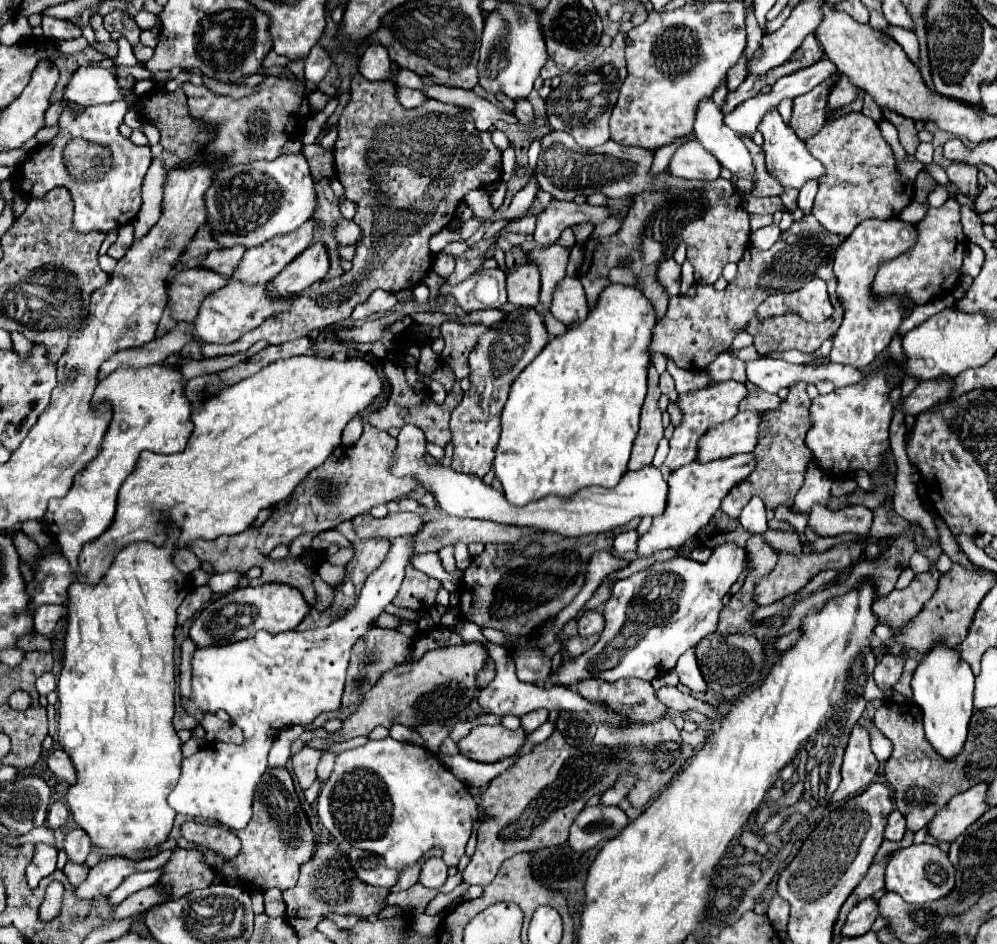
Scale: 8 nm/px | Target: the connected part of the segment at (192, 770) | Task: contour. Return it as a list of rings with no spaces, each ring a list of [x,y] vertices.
[[[415,536],[395,538],[385,562],[369,574],[357,606],[325,628],[279,634],[259,630],[253,638],[241,642],[195,650],[191,658],[193,694],[191,698],[181,698],[183,712],[201,722],[205,714],[225,710],[243,730],[245,744],[207,744],[201,752],[183,760],[181,778],[167,798],[175,812],[215,820],[231,830],[241,830],[249,824],[253,792],[267,768],[269,738],[285,726],[309,726],[319,714],[339,708],[349,652],[395,598],[405,578],[405,568],[413,558],[413,544]]]

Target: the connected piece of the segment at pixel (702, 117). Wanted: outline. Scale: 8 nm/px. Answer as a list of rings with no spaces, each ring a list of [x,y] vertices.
[[[713,100],[699,104],[695,118],[695,136],[715,158],[737,178],[747,178],[755,184],[755,164],[741,136],[723,124],[721,110]]]

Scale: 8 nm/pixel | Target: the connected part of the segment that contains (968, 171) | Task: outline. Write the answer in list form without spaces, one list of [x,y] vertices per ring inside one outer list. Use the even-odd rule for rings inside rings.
[[[951,164],[947,168],[947,176],[959,188],[961,194],[975,196],[979,192],[977,166],[973,166],[973,164]]]

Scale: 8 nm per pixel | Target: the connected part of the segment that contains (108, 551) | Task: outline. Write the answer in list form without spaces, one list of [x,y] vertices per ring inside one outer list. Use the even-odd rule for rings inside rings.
[[[307,354],[307,356],[295,356],[295,358],[287,358],[287,360],[277,360],[277,362],[269,364],[267,368],[263,368],[261,372],[257,372],[255,376],[245,378],[245,380],[233,384],[231,388],[223,390],[223,394],[217,394],[217,396],[205,400],[205,404],[191,416],[195,428],[193,428],[193,434],[191,434],[191,438],[189,438],[189,442],[187,442],[187,448],[185,448],[183,452],[173,454],[173,456],[159,456],[159,454],[153,454],[153,452],[143,452],[143,454],[141,454],[141,460],[137,462],[135,472],[125,480],[125,484],[123,484],[121,490],[119,490],[117,514],[115,514],[115,520],[113,520],[111,528],[109,528],[103,536],[99,536],[97,540],[89,542],[89,544],[83,548],[83,552],[79,554],[79,568],[77,568],[77,572],[69,568],[69,562],[65,560],[63,554],[49,554],[49,556],[45,556],[45,558],[41,558],[41,560],[37,562],[37,566],[35,566],[35,580],[33,580],[31,584],[27,584],[27,594],[31,596],[33,610],[35,610],[37,606],[41,606],[41,604],[65,604],[65,602],[67,602],[67,588],[69,588],[69,584],[71,584],[73,580],[79,580],[79,582],[85,582],[85,584],[97,584],[97,582],[101,580],[101,574],[105,574],[105,572],[109,570],[109,566],[111,566],[115,554],[117,554],[119,550],[123,550],[127,544],[137,542],[137,540],[149,540],[149,542],[153,542],[153,544],[163,544],[163,542],[165,542],[165,532],[163,532],[161,522],[157,522],[159,510],[165,510],[167,518],[169,518],[173,524],[177,524],[177,526],[181,528],[181,536],[179,536],[179,542],[177,542],[179,548],[187,546],[187,544],[189,544],[191,540],[195,540],[195,538],[215,540],[217,536],[223,536],[223,534],[241,534],[243,530],[247,530],[247,528],[253,524],[253,520],[257,518],[257,514],[259,514],[261,508],[271,508],[271,506],[275,506],[277,502],[281,502],[283,498],[289,498],[289,494],[297,488],[297,482],[303,482],[305,476],[309,476],[309,470],[321,466],[321,464],[329,458],[329,454],[331,454],[333,450],[337,450],[337,446],[341,446],[341,436],[343,436],[343,430],[345,430],[347,422],[349,422],[351,418],[363,414],[363,412],[375,402],[375,398],[381,396],[381,394],[383,394],[383,382],[381,382],[381,378],[377,376],[375,364],[367,362],[365,358],[359,358],[359,356],[353,356],[353,358],[351,358],[351,356],[347,356],[347,358],[333,358],[333,356],[323,358],[323,356],[319,356],[319,354]]]

